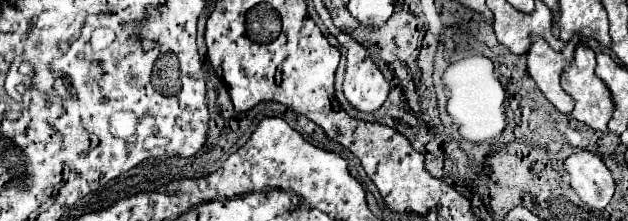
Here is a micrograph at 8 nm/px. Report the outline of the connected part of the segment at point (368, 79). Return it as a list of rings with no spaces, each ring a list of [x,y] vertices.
[[[340,35],[340,45],[346,49],[346,75],[344,75],[344,95],[360,111],[378,109],[390,91],[388,81],[374,65],[368,49],[352,39],[350,35]]]

